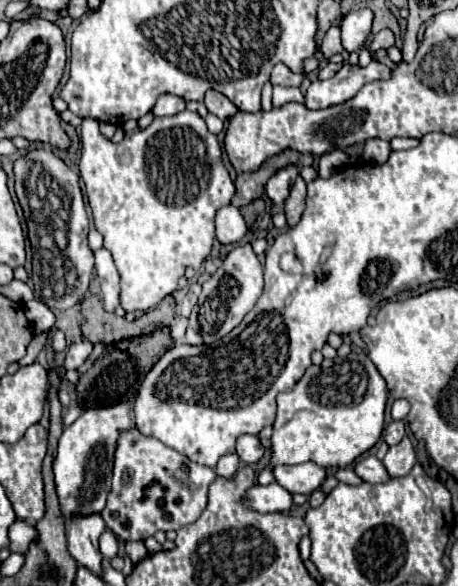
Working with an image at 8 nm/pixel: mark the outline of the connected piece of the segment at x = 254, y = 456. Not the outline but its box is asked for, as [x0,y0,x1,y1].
[236,435,264,463]

